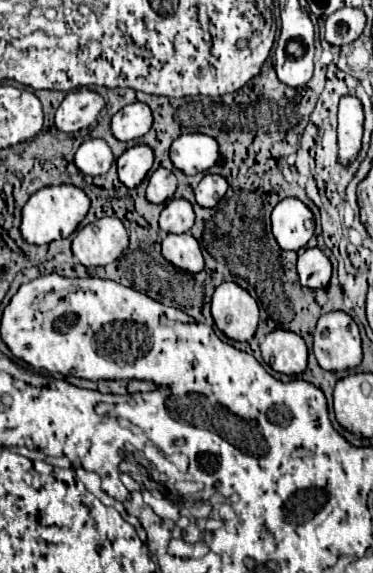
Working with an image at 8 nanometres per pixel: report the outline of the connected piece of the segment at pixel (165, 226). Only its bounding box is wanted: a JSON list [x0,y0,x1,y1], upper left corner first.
[160,199,194,233]

